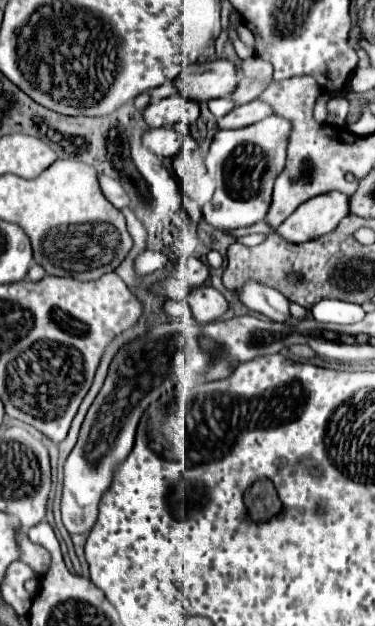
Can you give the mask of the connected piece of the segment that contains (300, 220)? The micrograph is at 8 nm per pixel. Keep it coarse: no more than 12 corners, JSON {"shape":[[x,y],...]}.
{"shape":[[331,191],[303,203],[275,231],[307,243],[349,215],[349,195]]}

